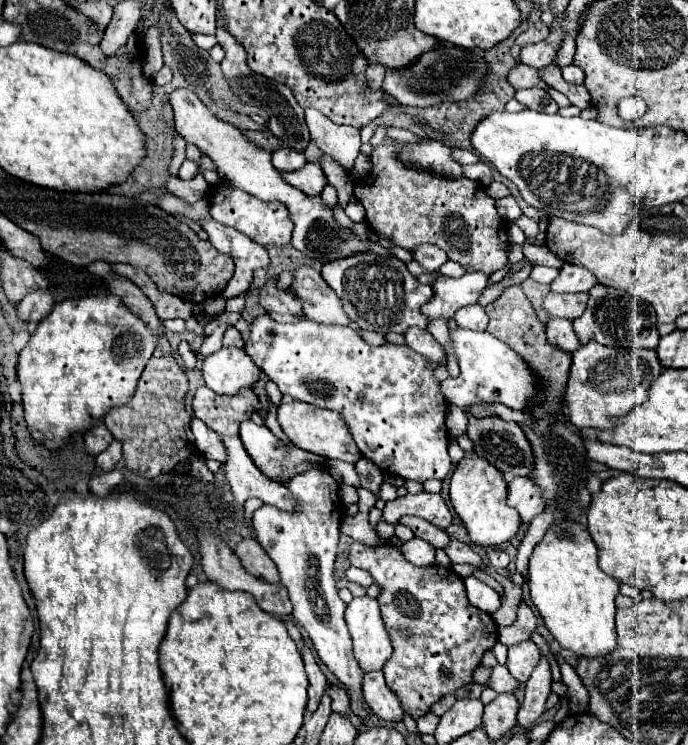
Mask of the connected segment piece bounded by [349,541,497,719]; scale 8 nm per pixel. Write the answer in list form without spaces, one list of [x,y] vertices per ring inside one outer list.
[[[357,541],[351,545],[349,561],[353,567],[369,571],[383,589],[377,601],[393,643],[393,655],[383,673],[387,687],[397,693],[413,719],[427,715],[433,703],[445,695],[473,683],[473,671],[479,667],[483,653],[497,643],[497,625],[489,613],[473,605],[467,607],[463,579],[453,569],[441,565],[415,567],[393,545],[369,549]]]

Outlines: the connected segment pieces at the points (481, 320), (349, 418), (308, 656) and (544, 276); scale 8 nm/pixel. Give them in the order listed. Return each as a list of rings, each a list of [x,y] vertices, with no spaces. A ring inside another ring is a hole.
[[[469,305],[469,307],[463,307],[455,313],[455,323],[463,329],[473,329],[473,331],[485,331],[487,329],[487,323],[489,323],[489,317],[487,313],[483,311],[481,305]]]
[[[265,313],[253,319],[251,335],[245,341],[245,353],[271,381],[277,383],[283,395],[291,395],[293,399],[311,403],[315,407],[339,411],[345,417],[361,455],[375,461],[381,471],[419,483],[427,479],[445,479],[449,473],[449,435],[445,427],[447,401],[441,395],[439,381],[433,377],[429,361],[407,345],[387,343],[383,347],[371,347],[349,327],[323,325],[311,319],[303,319],[293,325],[281,325]]]
[[[305,647],[305,655],[303,655],[303,661],[305,661],[305,671],[307,671],[307,677],[309,677],[309,705],[307,705],[307,711],[309,713],[315,713],[319,703],[321,703],[321,697],[325,693],[325,685],[327,685],[327,679],[325,675],[321,673],[313,653]]]
[[[535,267],[531,271],[531,277],[537,281],[537,283],[551,283],[555,277],[559,275],[559,269],[553,269],[553,267]]]

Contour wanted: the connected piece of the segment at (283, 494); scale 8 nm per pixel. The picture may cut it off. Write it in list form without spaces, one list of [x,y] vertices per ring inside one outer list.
[[[221,437],[229,459],[225,461],[225,477],[231,485],[233,499],[237,505],[243,505],[245,499],[257,497],[263,503],[275,506],[281,511],[293,513],[297,509],[297,499],[285,485],[267,479],[249,459],[243,443],[237,437]]]

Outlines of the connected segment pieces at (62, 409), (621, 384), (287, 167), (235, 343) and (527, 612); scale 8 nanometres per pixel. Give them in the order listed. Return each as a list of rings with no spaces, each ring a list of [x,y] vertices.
[[[89,295],[57,303],[37,325],[17,363],[25,421],[33,441],[51,451],[61,449],[71,435],[87,433],[93,425],[101,423],[109,409],[127,405],[147,361],[155,351],[155,343],[155,333],[151,333],[149,327],[133,315],[117,295]]]
[[[589,341],[573,353],[573,365],[565,391],[569,421],[573,425],[603,425],[603,429],[611,429],[613,417],[629,413],[647,399],[647,389],[659,373],[661,363],[653,349],[611,349],[599,345],[597,341]]]
[[[277,149],[273,151],[273,167],[277,171],[295,171],[305,165],[305,157],[301,153],[295,153],[293,149]]]
[[[231,327],[231,329],[225,333],[225,337],[223,337],[223,345],[225,345],[225,347],[243,347],[241,333],[239,333],[235,327]]]
[[[522,600],[519,602],[518,608],[519,613],[517,613],[515,623],[499,631],[499,641],[505,643],[507,647],[517,645],[521,641],[529,641],[535,627],[537,627],[537,618],[532,609],[529,609]]]

